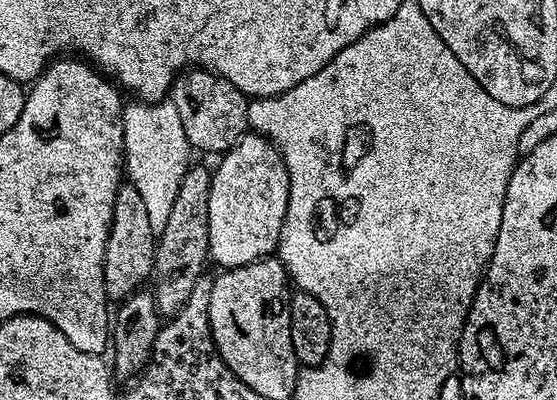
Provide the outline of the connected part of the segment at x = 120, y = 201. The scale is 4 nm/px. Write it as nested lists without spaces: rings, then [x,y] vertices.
[[[123,183],[117,192],[113,208],[113,222],[109,228],[109,238],[103,261],[103,283],[105,295],[110,302],[120,303],[133,297],[146,288],[147,282],[154,276],[157,241],[147,217],[142,196],[130,183]]]

